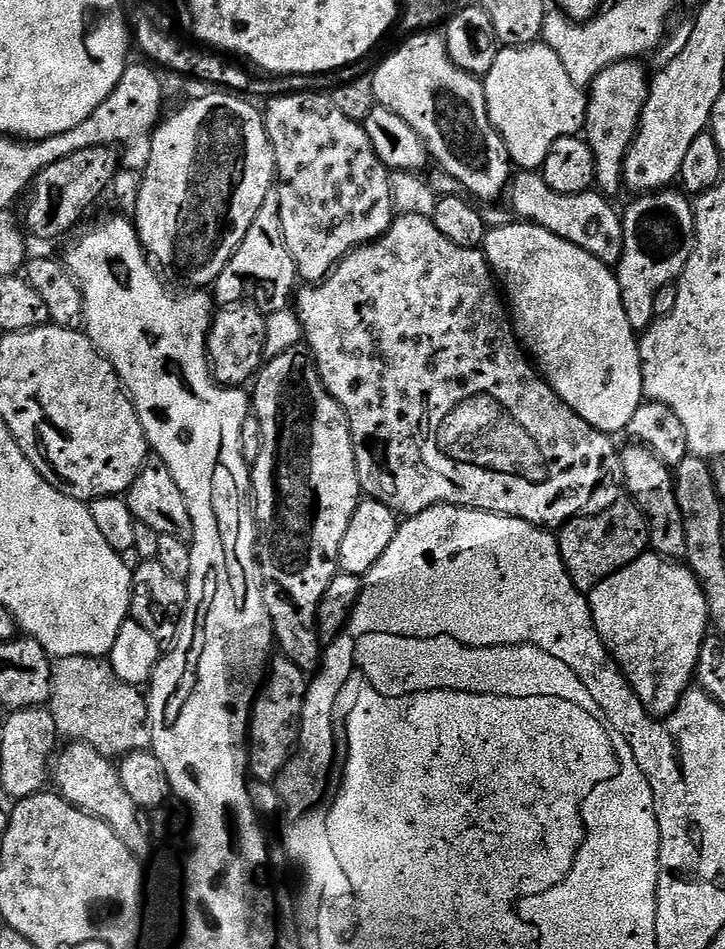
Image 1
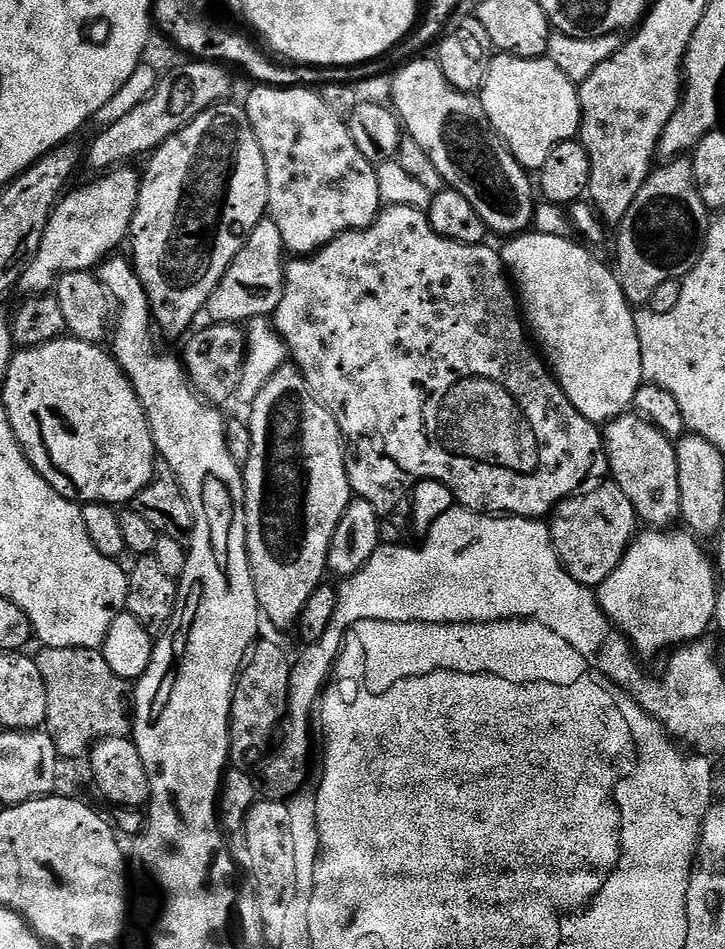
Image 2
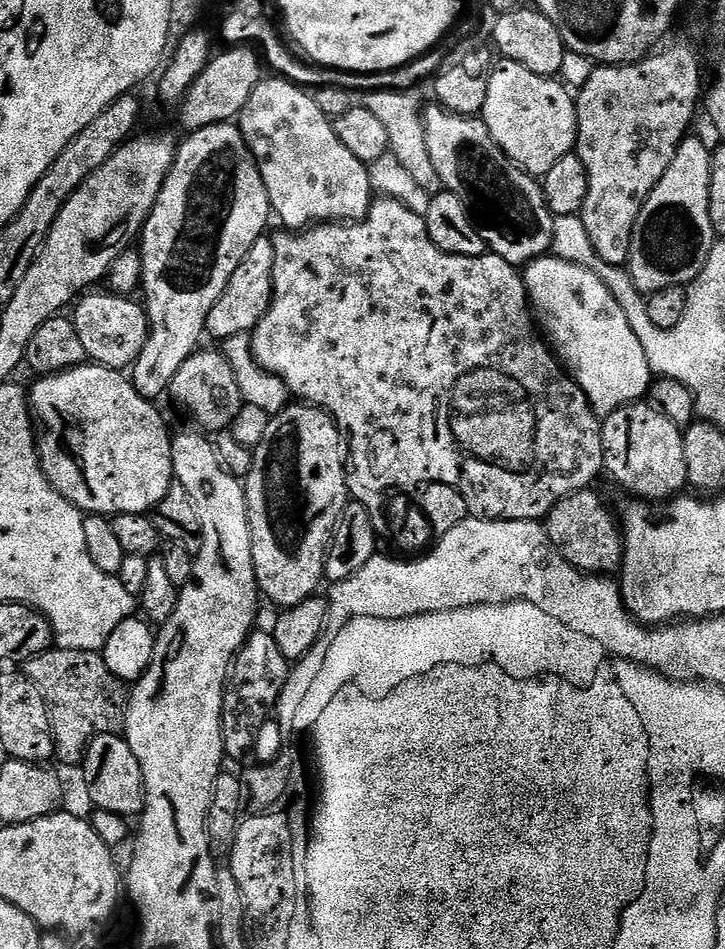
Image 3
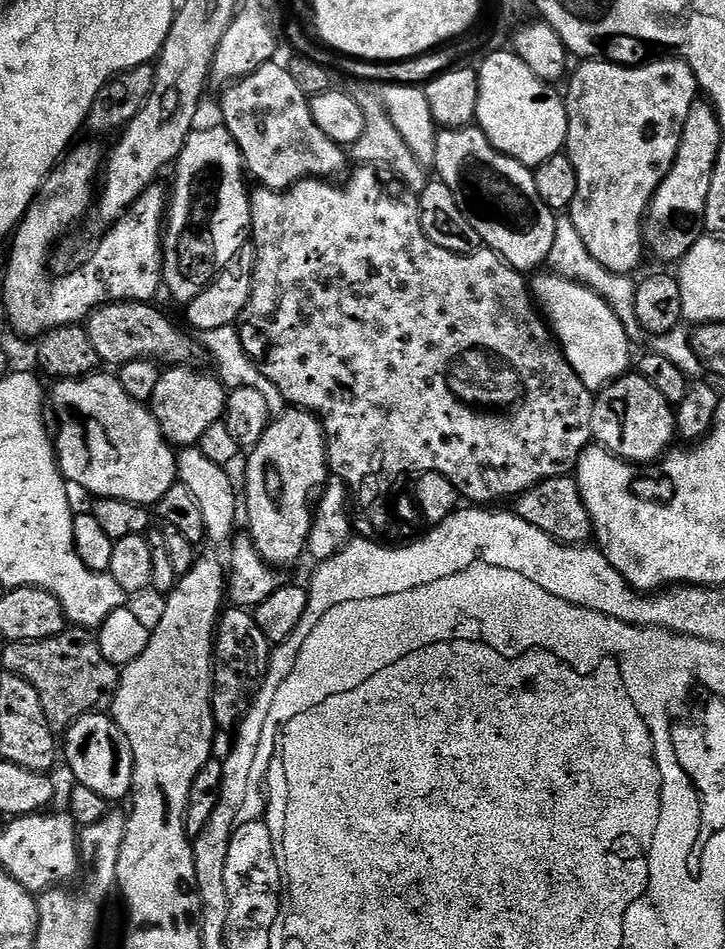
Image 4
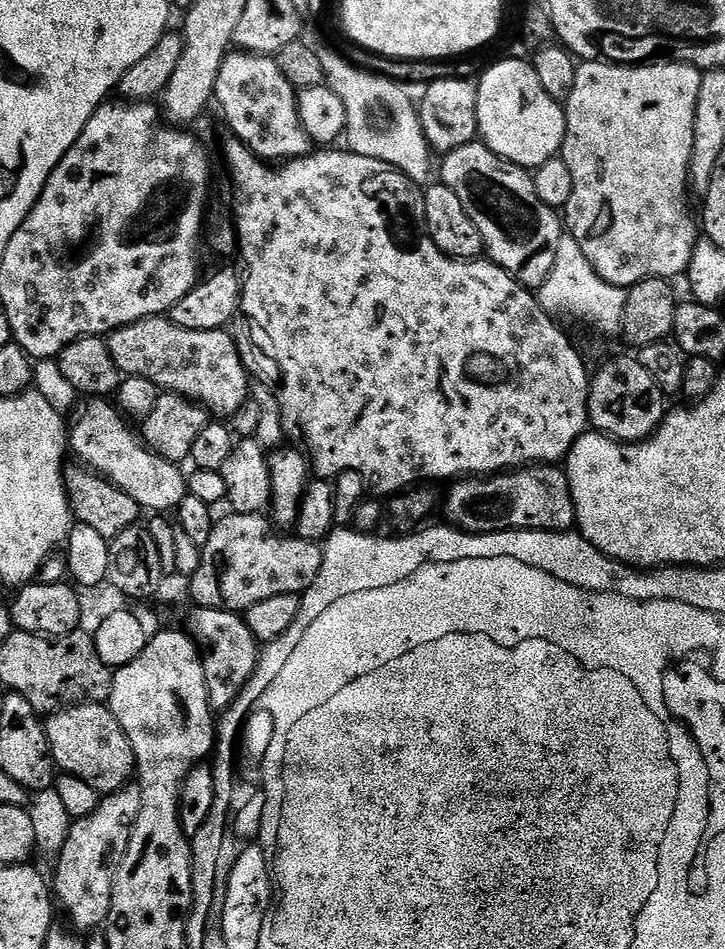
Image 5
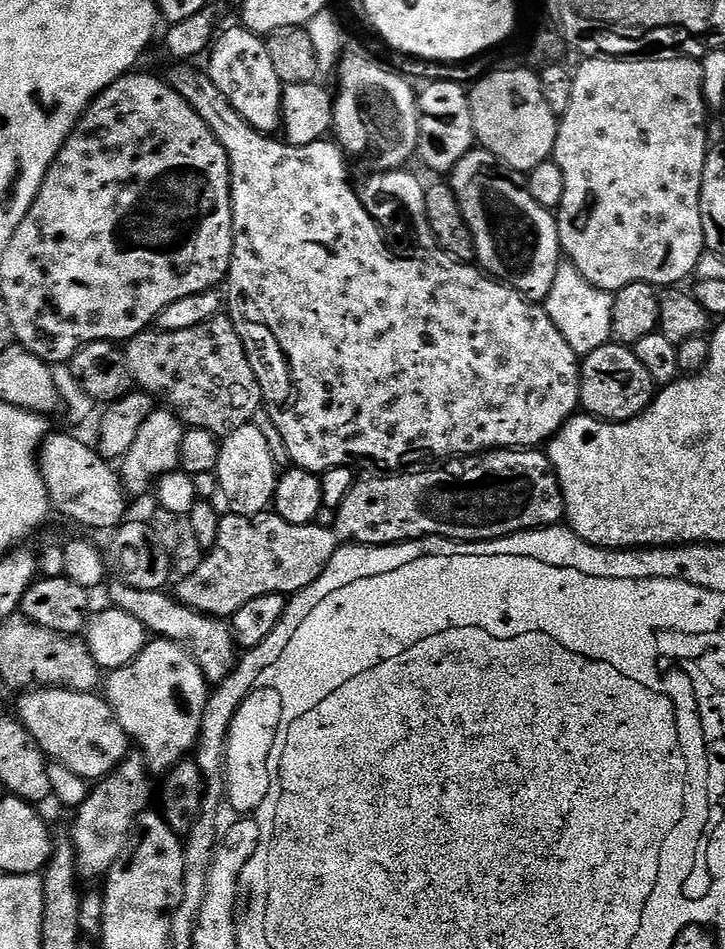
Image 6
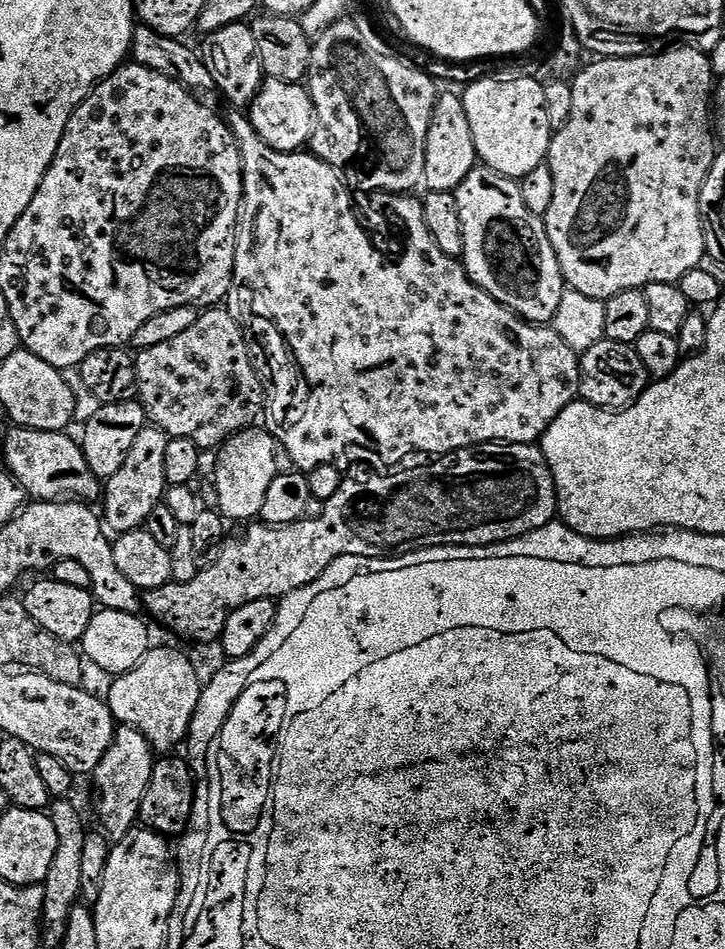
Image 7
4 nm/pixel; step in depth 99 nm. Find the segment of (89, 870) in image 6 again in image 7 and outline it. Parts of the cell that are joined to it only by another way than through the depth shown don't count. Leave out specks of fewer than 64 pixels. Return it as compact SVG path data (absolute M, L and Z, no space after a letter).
M120 726L112 739L110 750L98 762L94 773L96 779L96 812L100 815L100 824L104 836L109 841L119 842L137 827L142 810L142 798L150 786L150 774L154 774L157 753L147 737L136 728Z

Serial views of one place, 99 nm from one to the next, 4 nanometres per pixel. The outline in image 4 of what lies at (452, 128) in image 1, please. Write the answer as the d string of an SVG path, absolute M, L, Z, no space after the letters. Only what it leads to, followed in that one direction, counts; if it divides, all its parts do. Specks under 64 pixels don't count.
M469 126L444 130L437 135L434 172L438 179L450 186L450 194L454 194L458 210L462 210L462 214L466 214L466 222L470 222L470 226L478 230L481 245L497 252L509 266L521 274L529 274L528 272L532 271L535 273L547 265L550 246L554 246L554 230L558 216L548 209L542 198L538 198L536 173L533 169L498 151L481 128Z

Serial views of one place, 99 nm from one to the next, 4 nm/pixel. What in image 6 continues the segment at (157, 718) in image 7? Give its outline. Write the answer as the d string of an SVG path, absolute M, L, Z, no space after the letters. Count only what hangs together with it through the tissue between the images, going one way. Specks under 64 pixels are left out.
M153 639L145 644L140 655L131 664L109 671L106 676L106 699L112 707L112 713L118 718L122 730L127 734L129 741L142 753L148 764L148 771L152 774L163 774L170 771L179 760L185 759L188 752L197 747L200 738L200 727L204 721L204 711L208 705L210 685L204 679L202 670L190 658L179 644Z

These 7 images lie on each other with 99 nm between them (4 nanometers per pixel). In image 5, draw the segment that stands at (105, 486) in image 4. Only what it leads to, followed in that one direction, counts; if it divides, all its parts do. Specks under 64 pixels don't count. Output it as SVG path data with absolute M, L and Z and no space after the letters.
M92 398L79 405L75 416L76 421L70 424L70 452L80 459L77 461L83 467L130 494L141 509L148 511L149 508L149 513L168 514L180 507L186 495L185 473L180 473L181 469L165 456L153 452L137 433L135 436L128 432L124 436L129 421L115 403Z

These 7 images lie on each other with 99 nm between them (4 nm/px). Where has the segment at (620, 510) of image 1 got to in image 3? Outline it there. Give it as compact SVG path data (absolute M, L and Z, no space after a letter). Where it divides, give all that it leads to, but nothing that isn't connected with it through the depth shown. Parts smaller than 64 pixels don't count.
M591 487L577 488L568 495L559 497L553 503L556 505L548 512L546 531L553 544L560 549L564 559L570 561L575 568L589 574L612 574L622 563L622 528L617 517L616 520L612 517L607 502L598 493L592 491Z

